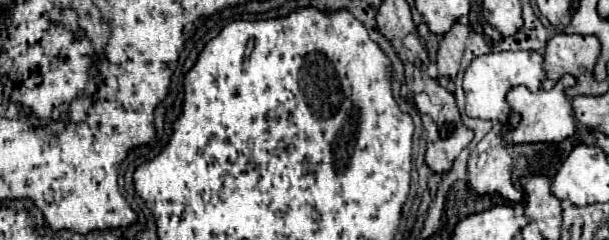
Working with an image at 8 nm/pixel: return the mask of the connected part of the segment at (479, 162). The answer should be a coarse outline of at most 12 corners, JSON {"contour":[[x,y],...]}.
{"contour":[[497,124],[467,164],[473,194],[521,192],[511,182],[513,160]]}

